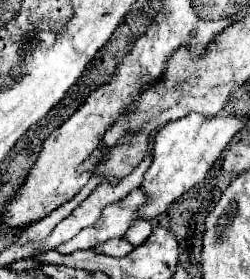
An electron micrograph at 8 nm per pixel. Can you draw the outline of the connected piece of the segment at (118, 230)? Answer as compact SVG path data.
M134 189L128 197L112 203L112 205L106 205L102 209L102 215L100 219L82 229L76 237L72 237L70 241L62 243L58 247L58 253L62 255L68 255L68 253L74 253L78 249L92 249L94 245L102 243L102 241L108 241L108 239L114 239L114 237L124 237L128 227L130 227L130 221L134 219L138 207L146 201L146 195L142 189Z

